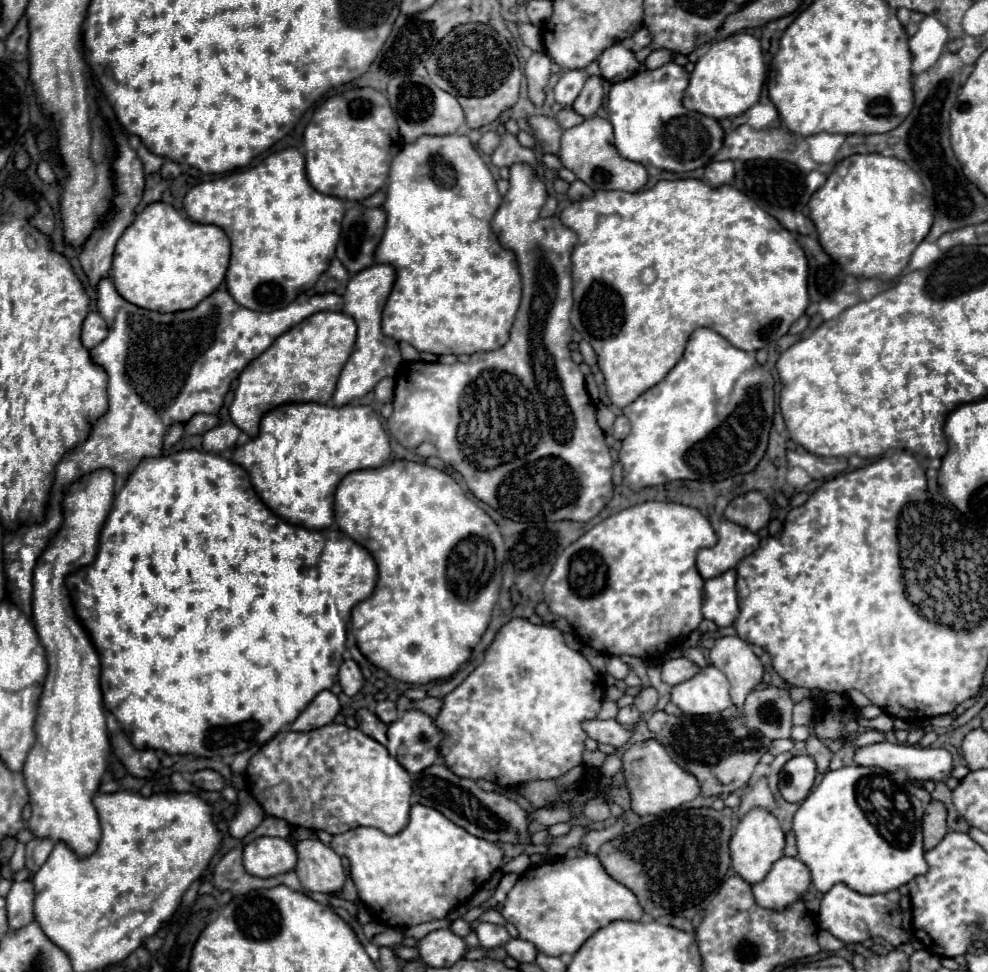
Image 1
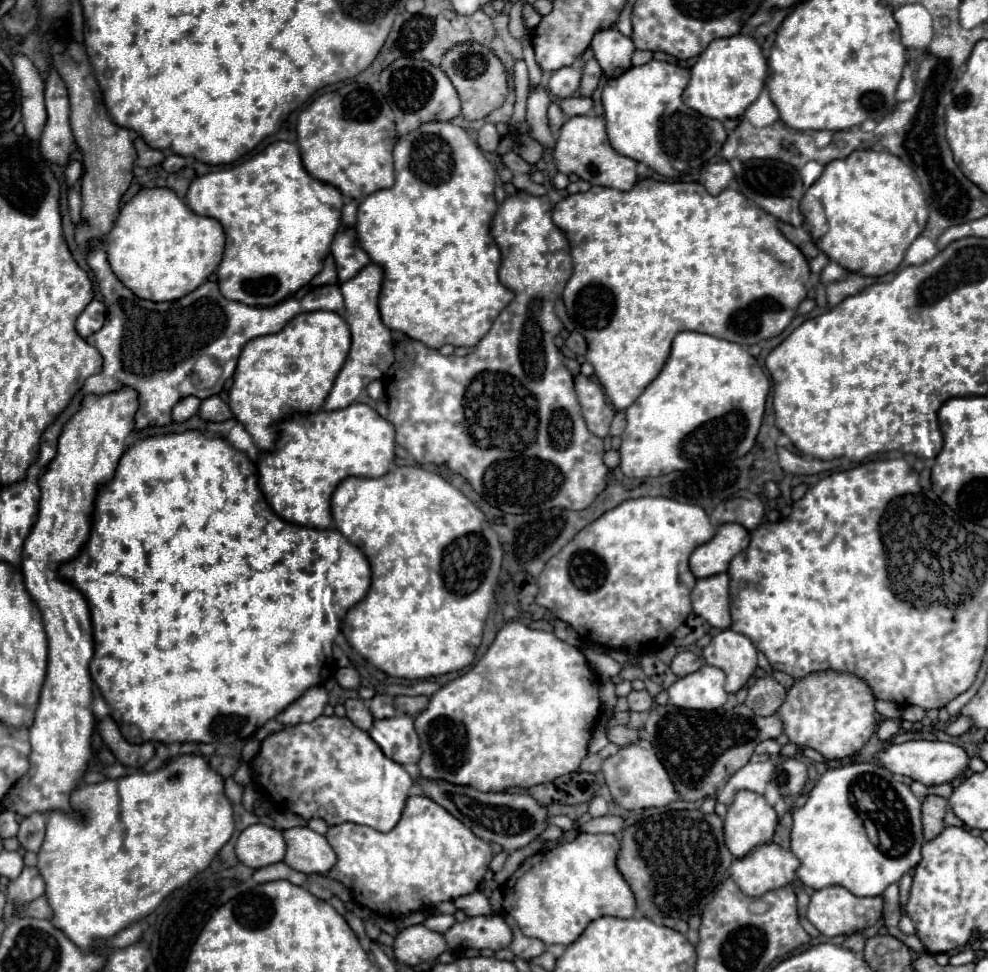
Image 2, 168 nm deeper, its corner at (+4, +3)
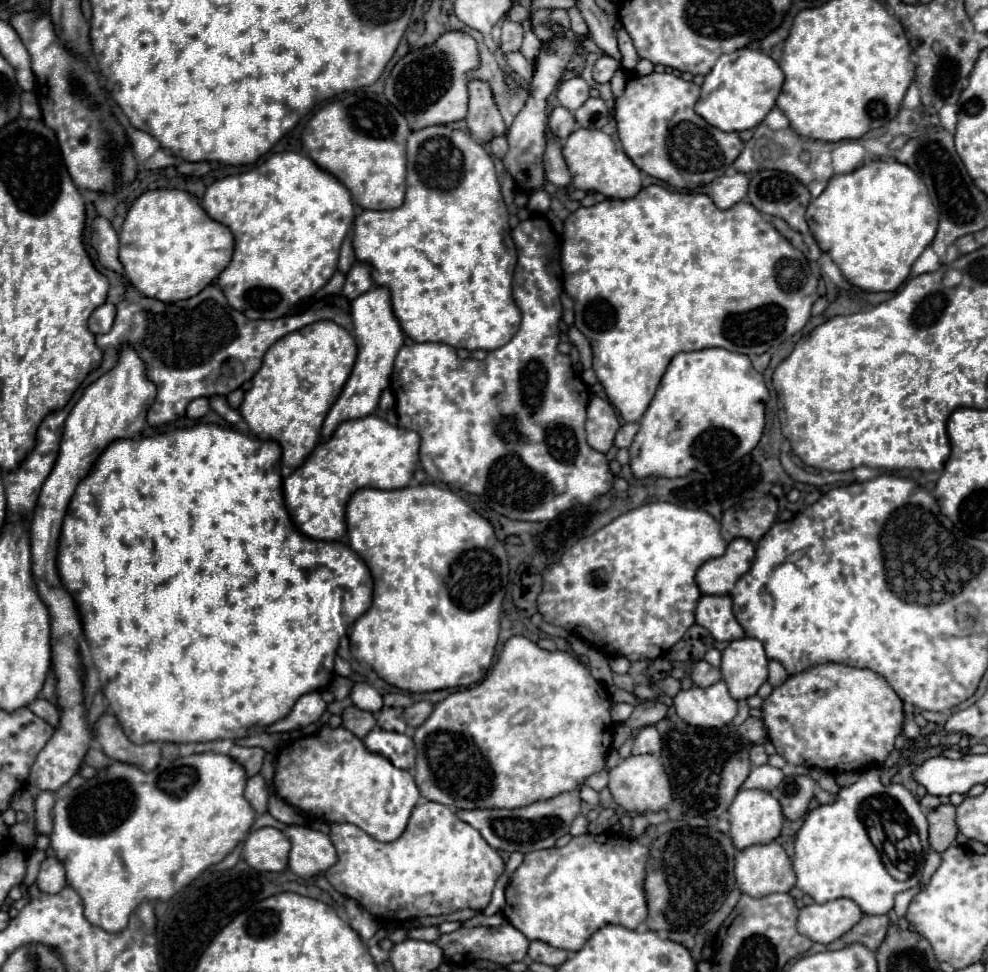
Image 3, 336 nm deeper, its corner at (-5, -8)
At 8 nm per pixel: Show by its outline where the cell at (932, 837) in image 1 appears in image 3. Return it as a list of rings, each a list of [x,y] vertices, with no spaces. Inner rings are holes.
[[[941,804],[939,808],[931,810],[927,814],[929,822],[929,844],[935,852],[947,850],[957,836],[957,824],[955,824],[955,806],[953,804]]]

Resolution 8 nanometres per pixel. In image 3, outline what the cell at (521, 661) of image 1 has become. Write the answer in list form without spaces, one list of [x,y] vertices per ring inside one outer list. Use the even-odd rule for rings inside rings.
[[[513,636],[505,642],[501,656],[497,658],[497,664],[493,666],[493,670],[489,672],[489,676],[483,682],[449,694],[443,702],[439,702],[433,708],[431,716],[415,730],[415,736],[413,736],[413,742],[417,748],[415,784],[421,792],[421,796],[425,796],[427,800],[433,800],[433,802],[439,802],[445,806],[455,806],[455,810],[521,808],[521,806],[529,806],[539,800],[555,798],[557,794],[563,794],[563,792],[571,792],[579,784],[583,784],[587,776],[601,772],[605,766],[605,758],[611,750],[611,738],[613,738],[613,730],[615,730],[615,722],[611,720],[609,710],[611,710],[611,698],[607,692],[607,686],[603,682],[595,680],[589,674],[589,670],[575,656],[571,656],[567,652],[547,652],[523,636]]]

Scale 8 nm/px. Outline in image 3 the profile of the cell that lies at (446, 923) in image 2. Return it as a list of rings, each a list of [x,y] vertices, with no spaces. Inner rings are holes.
[[[435,926],[431,928],[411,928],[407,932],[409,938],[415,938],[415,940],[427,940],[427,942],[435,942],[439,938],[439,930]]]

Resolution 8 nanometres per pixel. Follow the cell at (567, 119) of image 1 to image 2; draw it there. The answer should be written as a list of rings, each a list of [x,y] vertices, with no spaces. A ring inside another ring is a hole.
[[[568,97],[568,99],[562,99],[560,109],[564,111],[566,117],[586,115],[586,113],[592,111],[592,99],[586,99],[586,97]]]

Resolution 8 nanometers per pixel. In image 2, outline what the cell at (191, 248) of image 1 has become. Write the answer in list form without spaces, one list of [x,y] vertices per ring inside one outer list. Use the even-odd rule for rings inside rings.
[[[144,189],[120,209],[114,229],[106,237],[108,263],[114,275],[140,299],[176,301],[198,289],[220,265],[224,253],[224,229],[212,217],[200,217],[176,197],[172,189]]]

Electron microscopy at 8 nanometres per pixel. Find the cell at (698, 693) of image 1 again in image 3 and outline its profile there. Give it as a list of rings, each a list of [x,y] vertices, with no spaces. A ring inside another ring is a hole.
[[[723,680],[707,688],[693,686],[681,690],[673,698],[673,704],[683,722],[699,728],[721,728],[737,714],[737,702],[729,696],[729,688]]]

